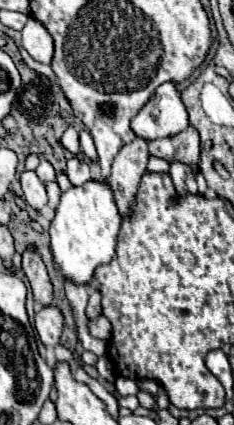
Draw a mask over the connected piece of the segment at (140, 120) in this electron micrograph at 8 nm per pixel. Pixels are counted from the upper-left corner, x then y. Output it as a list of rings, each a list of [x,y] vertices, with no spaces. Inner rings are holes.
[[[176,82],[160,84],[154,96],[132,118],[132,130],[144,140],[172,136],[188,126],[188,112],[176,88]]]

